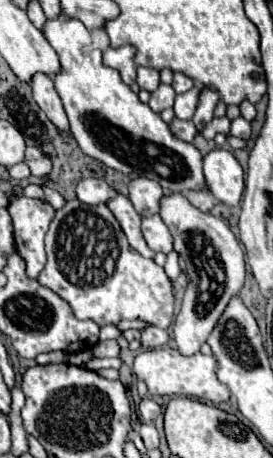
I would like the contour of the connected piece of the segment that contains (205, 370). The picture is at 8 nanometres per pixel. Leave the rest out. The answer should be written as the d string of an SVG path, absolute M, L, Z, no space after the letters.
M162 347L162 349L146 349L136 355L134 373L148 385L150 395L176 395L176 397L196 397L200 401L224 403L228 401L228 389L216 377L218 361L214 355L194 353L182 355L178 349Z

